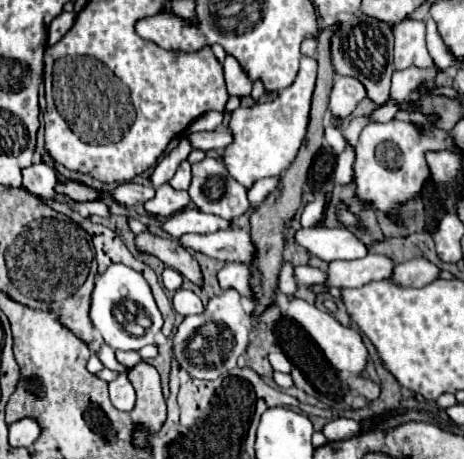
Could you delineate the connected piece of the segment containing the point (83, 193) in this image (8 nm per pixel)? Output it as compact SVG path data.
M68 181L68 183L58 183L56 185L56 191L70 197L70 199L76 199L76 201L92 201L96 199L96 189L92 187L86 187L82 183L76 183L76 181Z

